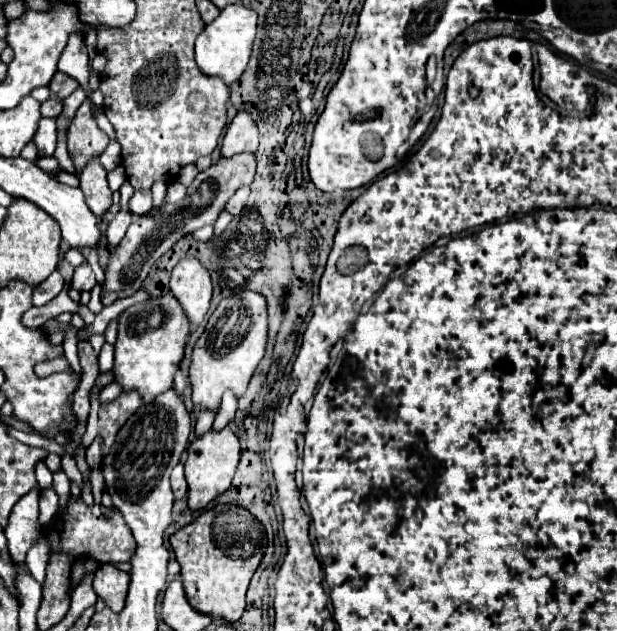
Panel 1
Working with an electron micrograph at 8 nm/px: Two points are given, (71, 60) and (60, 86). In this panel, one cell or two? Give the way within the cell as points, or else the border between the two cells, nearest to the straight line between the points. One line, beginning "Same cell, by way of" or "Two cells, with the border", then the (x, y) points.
Two cells, with the border (57, 71), (63, 72), (64, 74), (67, 74), (68, 76), (75, 78), (78, 81), (78, 84), (80, 84), (80, 87)

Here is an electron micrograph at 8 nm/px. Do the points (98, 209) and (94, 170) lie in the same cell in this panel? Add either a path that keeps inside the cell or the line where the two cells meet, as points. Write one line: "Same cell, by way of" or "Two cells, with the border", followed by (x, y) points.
Same cell, by way of (97, 190)

